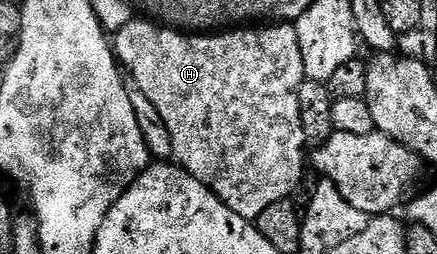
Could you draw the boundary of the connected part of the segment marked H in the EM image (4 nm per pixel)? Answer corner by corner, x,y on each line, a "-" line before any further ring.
133,19
114,34
114,52
119,64
127,72
128,69
132,72
131,80
136,81
138,87
142,87
142,95
146,95
146,99
150,99
150,103
154,103
158,115
162,115
162,123
166,123
166,131
170,135
172,157
178,162
180,168
186,170
194,179
201,181
215,197
222,203
226,203
226,207
230,207
230,211
242,215
251,222
255,222
256,217
262,215
262,211
266,211
266,207
270,207
270,203
289,200
293,196
292,192
299,187
300,180
304,177
304,161
306,165
306,153
304,157
306,142
302,131
302,119
298,111
298,91
306,78
297,26
295,24
268,25
272,23
264,23
261,24
264,25
261,29
228,27
225,33
216,33
220,31
181,31
163,23
157,23
152,19
144,20
148,21

